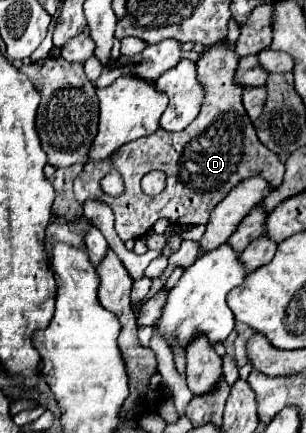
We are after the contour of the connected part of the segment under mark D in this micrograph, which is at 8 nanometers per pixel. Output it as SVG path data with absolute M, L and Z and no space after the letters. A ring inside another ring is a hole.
M221 40L207 48L207 52L197 62L197 74L207 86L207 98L199 116L181 132L167 132L159 128L151 136L137 138L123 144L111 158L89 160L83 172L75 178L73 190L79 202L87 198L97 198L107 202L115 212L115 230L119 238L131 240L145 236L151 226L161 218L169 218L175 226L197 226L207 224L211 210L227 196L227 192L241 180L261 174L267 182L277 188L283 180L285 166L279 156L265 148L255 132L243 106L243 86L235 82L239 56L229 40ZM115 168L123 178L123 194L109 196L101 190L101 178ZM151 170L163 170L167 174L167 186L157 196L143 194L139 182L143 174Z

